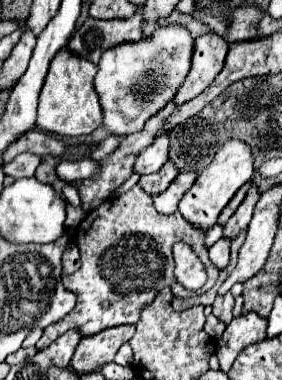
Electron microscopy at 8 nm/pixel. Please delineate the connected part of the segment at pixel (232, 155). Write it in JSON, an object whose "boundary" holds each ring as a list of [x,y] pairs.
{"boundary":[[[228,140],[214,156],[214,160],[210,162],[210,166],[196,178],[194,186],[184,194],[184,198],[178,204],[180,214],[192,222],[194,228],[208,232],[210,228],[214,228],[222,208],[232,200],[232,196],[238,192],[238,188],[246,182],[250,182],[254,174],[254,166],[252,166],[252,152],[250,148],[240,142],[240,140]]]}

